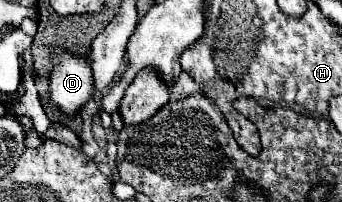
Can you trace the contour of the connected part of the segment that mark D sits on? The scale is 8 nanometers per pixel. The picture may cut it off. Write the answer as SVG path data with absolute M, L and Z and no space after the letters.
M57 51L53 55L49 87L51 103L55 103L63 115L77 113L95 91L91 59Z

